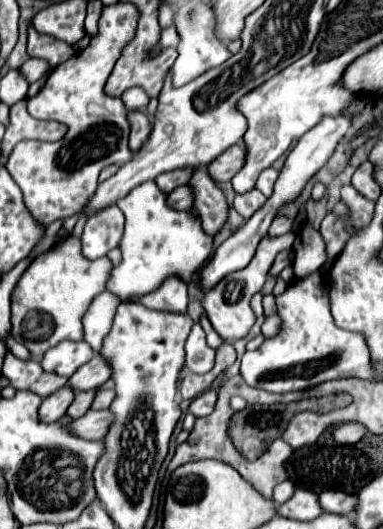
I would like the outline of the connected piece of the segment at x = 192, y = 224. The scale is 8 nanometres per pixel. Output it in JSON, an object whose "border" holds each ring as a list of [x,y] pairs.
{"border":[[[154,181],[134,187],[126,197],[118,199],[116,205],[126,217],[124,237],[120,241],[122,263],[114,267],[106,289],[118,295],[122,301],[132,295],[146,295],[154,291],[166,277],[178,275],[186,283],[192,281],[198,269],[206,263],[212,253],[212,237],[200,227],[200,219],[184,211],[174,211],[166,205],[166,193],[154,187]]]}

